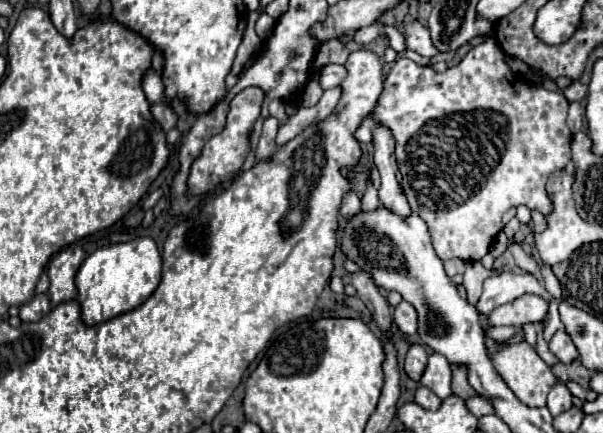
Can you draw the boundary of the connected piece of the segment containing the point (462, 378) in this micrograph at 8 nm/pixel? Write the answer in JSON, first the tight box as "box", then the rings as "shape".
{"box":[450,364,478,400],"shape":[[[450,364],[450,368],[452,368],[452,394],[456,394],[464,400],[468,400],[472,396],[478,396],[478,392],[468,382],[468,368],[464,364],[462,366]]]}

